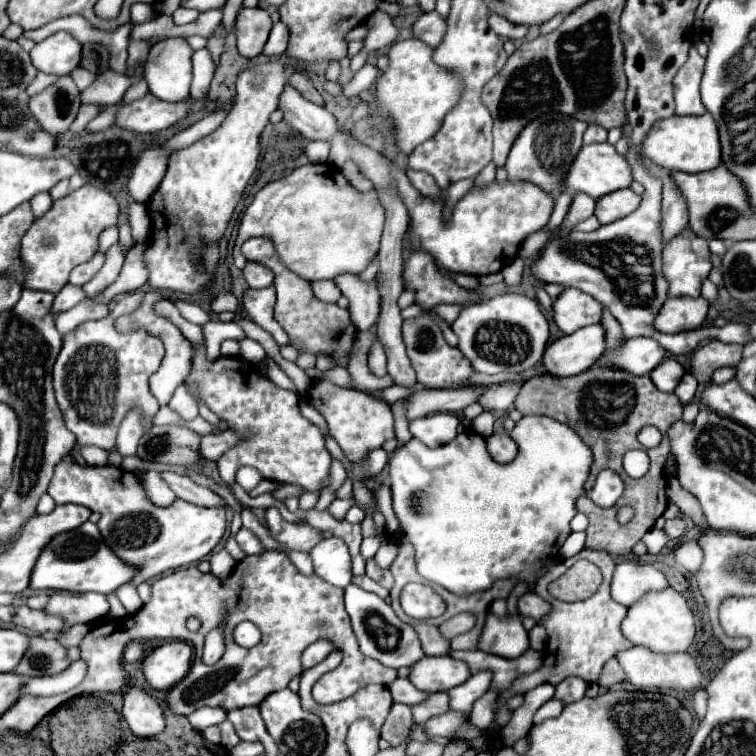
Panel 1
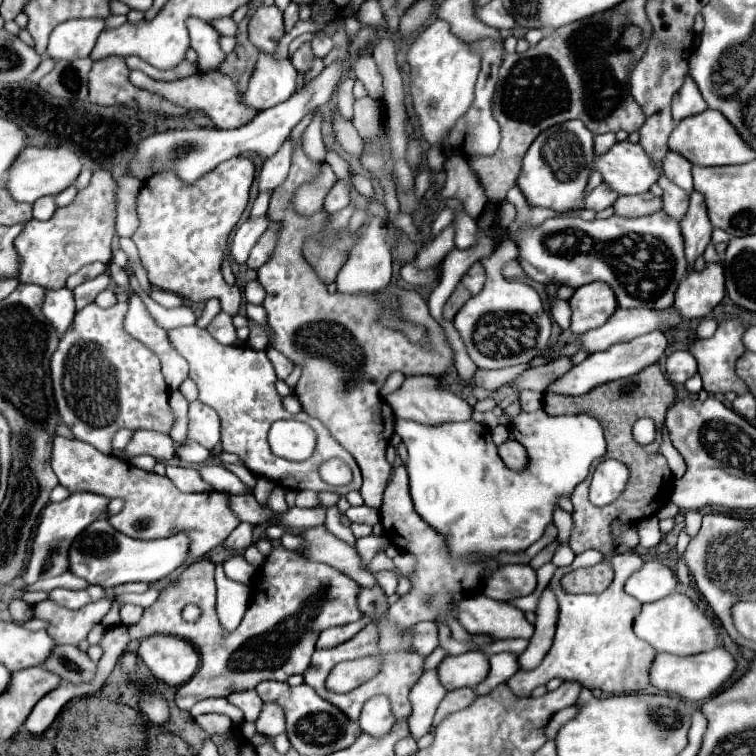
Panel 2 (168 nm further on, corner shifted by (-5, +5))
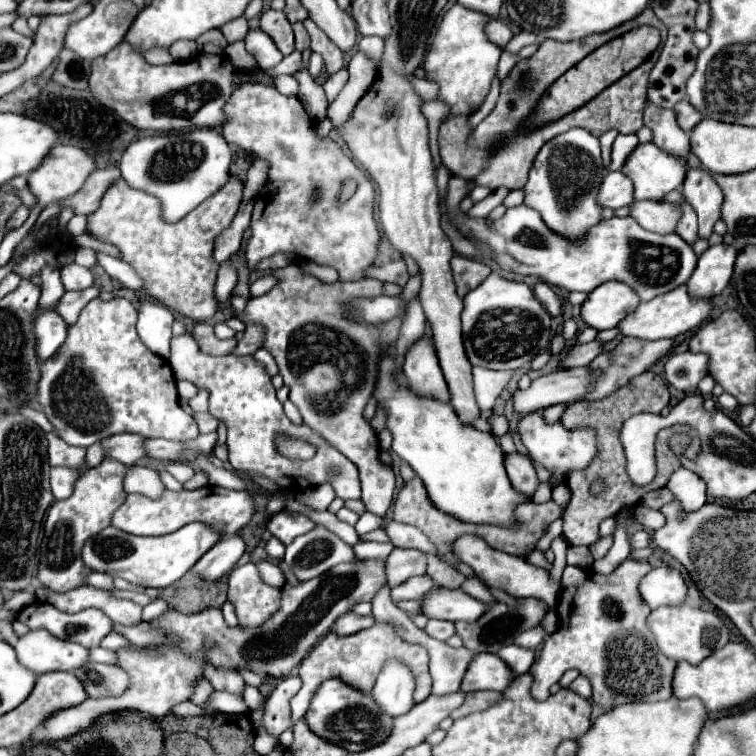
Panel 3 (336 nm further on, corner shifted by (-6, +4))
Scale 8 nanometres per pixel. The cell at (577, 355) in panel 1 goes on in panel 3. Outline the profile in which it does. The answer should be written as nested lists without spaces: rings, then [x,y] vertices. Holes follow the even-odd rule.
[[[680,286],[678,290],[672,290],[670,294],[658,296],[650,302],[640,304],[632,314],[628,314],[620,324],[618,330],[622,336],[666,336],[676,338],[678,334],[684,334],[688,330],[696,330],[710,314],[712,302],[710,300],[692,300],[686,294],[686,286]]]

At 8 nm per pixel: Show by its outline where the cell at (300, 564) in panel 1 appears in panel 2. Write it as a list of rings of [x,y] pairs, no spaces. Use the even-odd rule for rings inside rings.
[[[201,465],[198,468],[201,478],[210,484],[214,490],[229,494],[244,494],[246,486],[229,470],[219,465]]]

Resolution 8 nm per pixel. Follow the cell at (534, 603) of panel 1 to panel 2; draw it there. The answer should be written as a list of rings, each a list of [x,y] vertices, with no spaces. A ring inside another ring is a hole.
[[[501,565],[485,577],[481,591],[497,601],[531,595],[537,587],[537,575],[529,565]]]

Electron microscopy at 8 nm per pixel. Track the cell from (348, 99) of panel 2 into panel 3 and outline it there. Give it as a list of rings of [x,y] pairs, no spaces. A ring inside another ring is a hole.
[[[346,68],[338,70],[336,74],[332,74],[332,76],[326,80],[324,90],[326,90],[328,102],[332,102],[332,100],[340,94],[340,90],[342,90],[342,88],[344,88],[344,84],[346,84],[346,80],[348,80],[348,70],[346,70]]]

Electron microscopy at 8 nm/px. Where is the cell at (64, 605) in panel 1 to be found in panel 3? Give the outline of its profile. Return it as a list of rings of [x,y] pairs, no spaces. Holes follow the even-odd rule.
[[[36,602],[26,606],[18,614],[18,620],[28,624],[30,630],[44,628],[56,638],[70,640],[86,648],[96,648],[112,628],[112,620],[98,608],[86,608],[82,612],[68,614],[48,602]]]

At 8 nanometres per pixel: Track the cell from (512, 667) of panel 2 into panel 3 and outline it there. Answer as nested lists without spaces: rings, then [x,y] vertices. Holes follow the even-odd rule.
[[[510,644],[510,646],[504,646],[498,656],[510,666],[510,670],[514,670],[514,676],[520,676],[520,674],[526,674],[534,662],[534,650],[526,650],[526,648],[520,648],[516,644]]]

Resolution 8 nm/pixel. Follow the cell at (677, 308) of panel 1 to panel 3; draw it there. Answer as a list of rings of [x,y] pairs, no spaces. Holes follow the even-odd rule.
[[[726,244],[710,246],[698,258],[698,266],[686,284],[690,298],[694,300],[716,298],[730,282],[736,252],[738,252],[736,246],[726,246]]]

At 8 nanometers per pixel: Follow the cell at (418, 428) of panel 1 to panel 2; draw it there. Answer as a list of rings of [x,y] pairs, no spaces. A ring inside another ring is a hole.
[[[433,375],[407,377],[395,393],[385,397],[385,403],[389,403],[395,417],[411,419],[411,421],[417,421],[423,425],[441,425],[445,421],[469,421],[471,413],[473,413],[473,409],[461,397],[443,389],[439,377],[433,377]]]

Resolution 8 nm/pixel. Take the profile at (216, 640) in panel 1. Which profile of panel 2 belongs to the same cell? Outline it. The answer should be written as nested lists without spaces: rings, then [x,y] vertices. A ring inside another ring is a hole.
[[[217,565],[215,583],[217,583],[216,611],[219,621],[227,631],[233,631],[241,623],[241,619],[249,607],[249,599],[251,599],[249,587],[229,581],[225,577],[221,565]]]

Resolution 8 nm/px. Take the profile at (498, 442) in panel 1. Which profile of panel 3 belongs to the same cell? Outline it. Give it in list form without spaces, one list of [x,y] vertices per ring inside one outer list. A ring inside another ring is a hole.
[[[520,452],[506,454],[504,456],[504,468],[508,472],[512,486],[518,492],[528,494],[528,496],[534,494],[534,490],[538,488],[538,476],[536,476],[536,470],[534,470],[528,454],[520,454]]]

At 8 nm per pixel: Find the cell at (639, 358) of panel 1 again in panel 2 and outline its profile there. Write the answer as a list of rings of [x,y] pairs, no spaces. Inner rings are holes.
[[[655,331],[655,333],[647,333],[643,337],[637,337],[633,341],[627,341],[627,343],[617,343],[617,345],[611,345],[607,351],[599,351],[599,353],[591,353],[581,365],[575,365],[571,371],[567,371],[565,375],[561,375],[559,379],[555,379],[547,389],[545,393],[557,393],[557,395],[569,395],[569,397],[577,397],[577,395],[583,395],[603,383],[609,383],[609,381],[617,381],[617,379],[623,379],[623,377],[631,377],[635,375],[639,369],[645,369],[653,363],[659,361],[659,357],[663,355],[667,347],[667,339],[663,333]]]

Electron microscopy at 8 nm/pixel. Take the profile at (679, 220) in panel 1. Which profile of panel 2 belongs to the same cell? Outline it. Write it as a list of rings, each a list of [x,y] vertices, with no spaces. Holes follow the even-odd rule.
[[[667,151],[665,157],[663,157],[663,171],[665,175],[675,183],[679,185],[681,189],[685,189],[687,193],[693,191],[693,177],[691,177],[691,163],[685,161],[685,157],[677,151]]]

